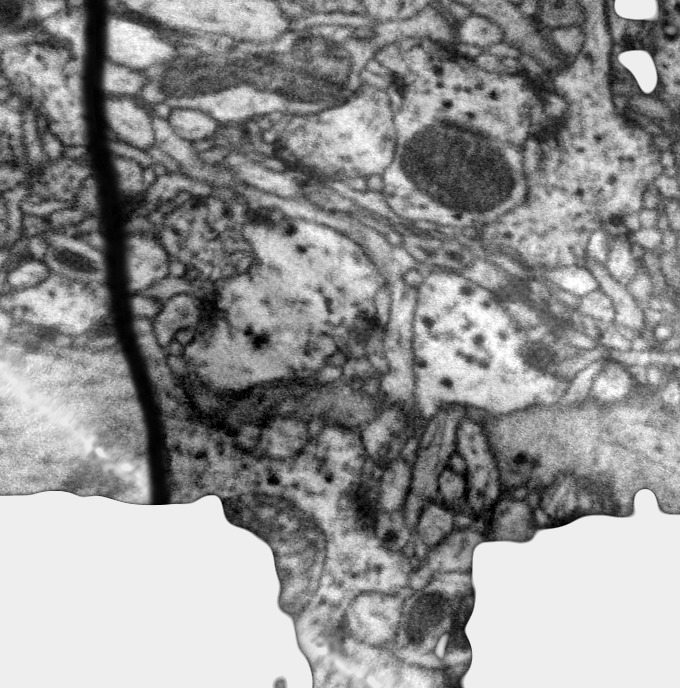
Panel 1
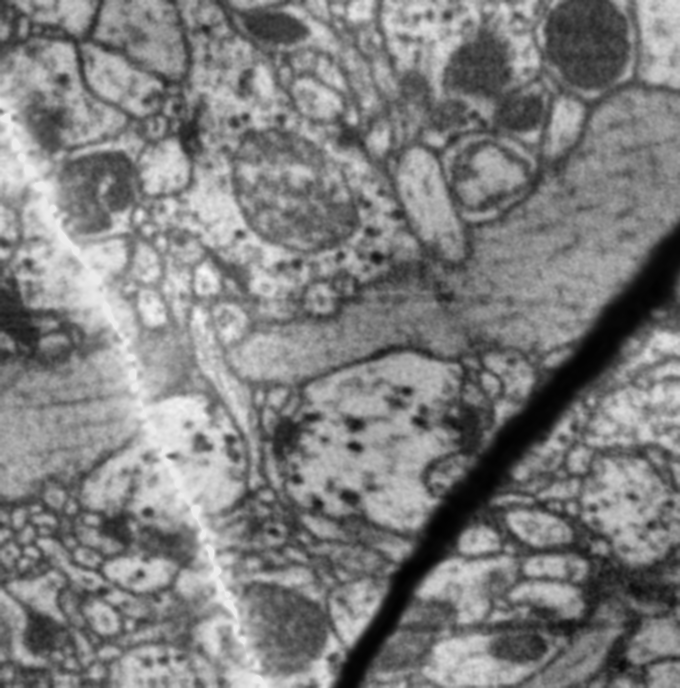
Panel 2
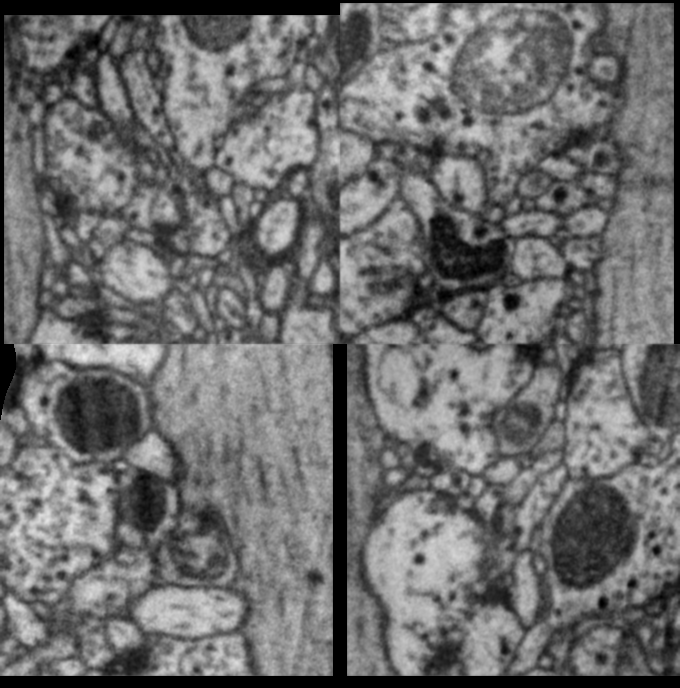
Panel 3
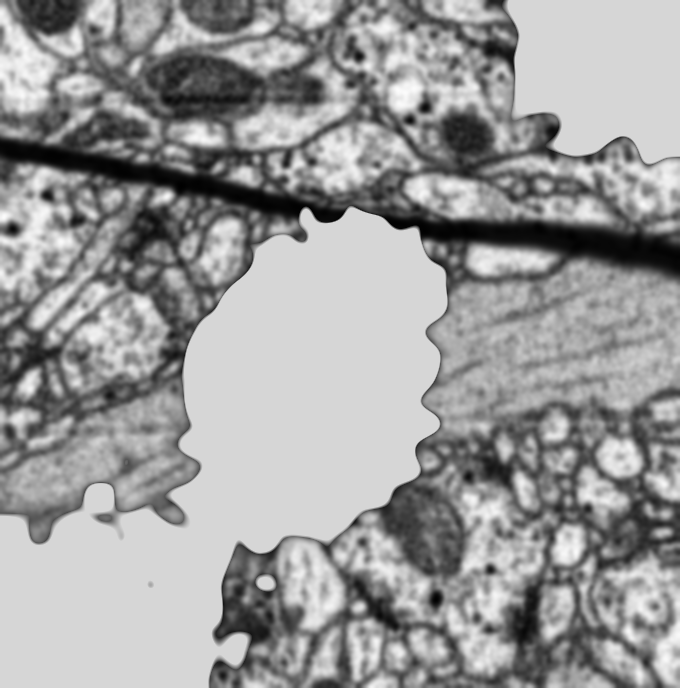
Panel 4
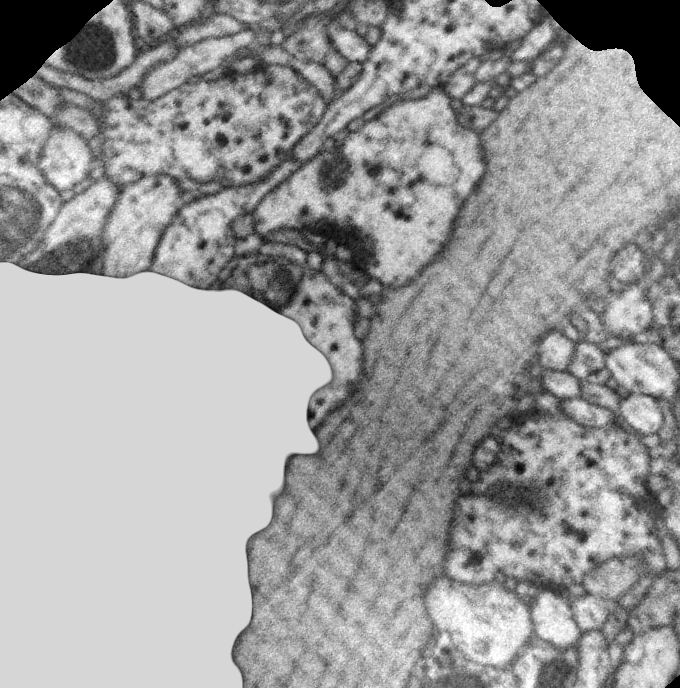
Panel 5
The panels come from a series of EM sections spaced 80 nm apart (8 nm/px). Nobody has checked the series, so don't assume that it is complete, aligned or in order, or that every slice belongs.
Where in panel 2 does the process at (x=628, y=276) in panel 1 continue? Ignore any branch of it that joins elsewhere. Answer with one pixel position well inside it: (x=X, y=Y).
(x=103, y=620)

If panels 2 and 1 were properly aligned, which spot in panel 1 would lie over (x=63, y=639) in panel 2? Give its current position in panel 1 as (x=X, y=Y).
(x=660, y=238)

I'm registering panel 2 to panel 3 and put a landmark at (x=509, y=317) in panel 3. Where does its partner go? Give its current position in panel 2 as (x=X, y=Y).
(x=51, y=267)

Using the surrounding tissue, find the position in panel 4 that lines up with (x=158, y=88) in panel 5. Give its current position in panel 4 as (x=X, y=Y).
(x=425, y=8)

